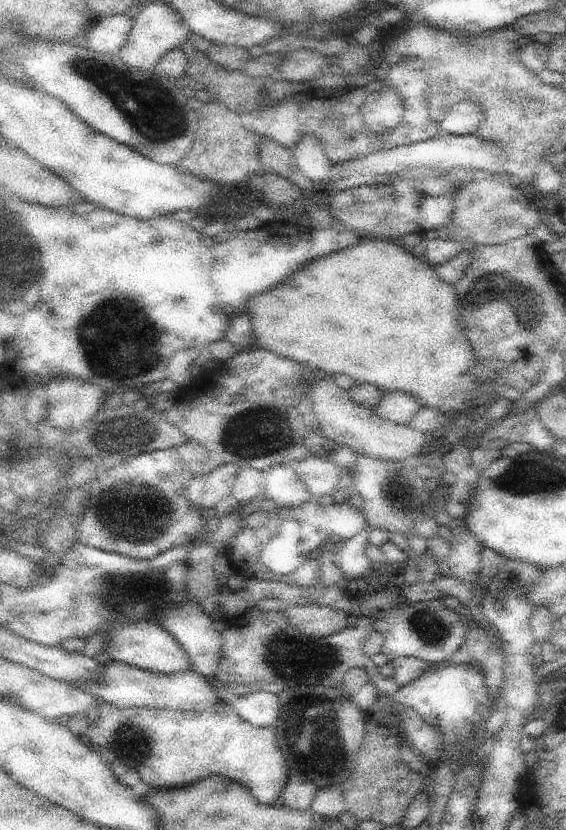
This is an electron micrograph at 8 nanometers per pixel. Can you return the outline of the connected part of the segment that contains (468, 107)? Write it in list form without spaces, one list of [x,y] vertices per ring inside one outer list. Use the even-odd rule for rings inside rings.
[[[460,101],[450,106],[442,122],[439,122],[439,127],[448,134],[477,135],[482,122],[484,122],[484,110],[480,102]]]

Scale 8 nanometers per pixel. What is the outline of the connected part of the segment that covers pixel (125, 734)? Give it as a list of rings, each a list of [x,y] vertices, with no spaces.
[[[104,703],[100,710],[98,718],[92,721],[91,727],[86,733],[90,739],[98,746],[98,748],[108,748],[108,750],[114,752],[118,762],[130,766],[140,774],[140,778],[148,786],[152,786],[154,790],[162,790],[162,788],[170,788],[170,786],[184,786],[184,784],[194,784],[198,780],[204,780],[208,776],[222,776],[222,778],[234,779],[238,784],[242,784],[254,798],[257,803],[260,804],[274,804],[274,802],[282,796],[282,792],[286,790],[288,786],[288,778],[290,778],[290,770],[288,770],[288,764],[286,758],[282,756],[280,748],[278,748],[278,742],[276,742],[276,728],[274,726],[258,727],[256,725],[246,722],[240,717],[240,714],[236,713],[236,710],[230,706],[230,704],[222,703],[218,710],[204,710],[204,712],[194,712],[194,710],[168,710],[168,709],[154,709],[154,708],[141,708],[140,710],[135,707],[118,707],[114,704]]]

